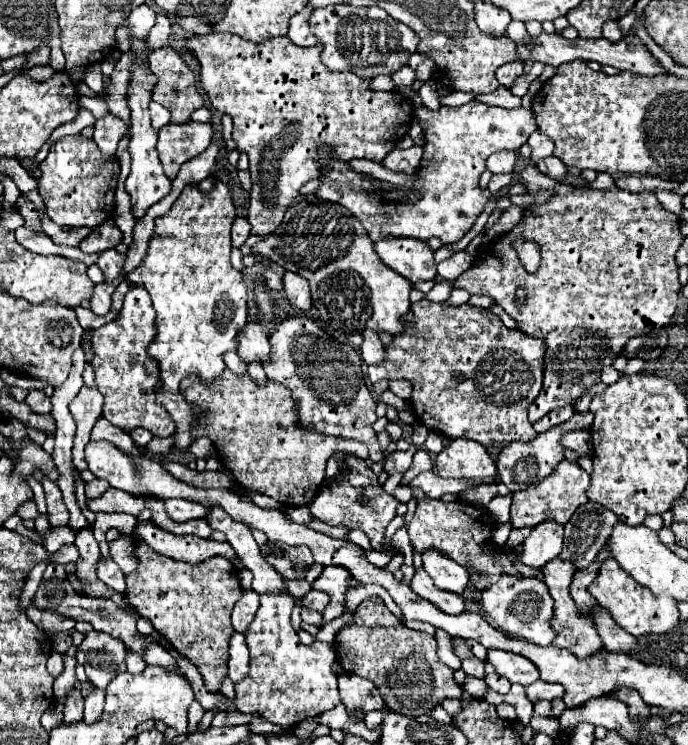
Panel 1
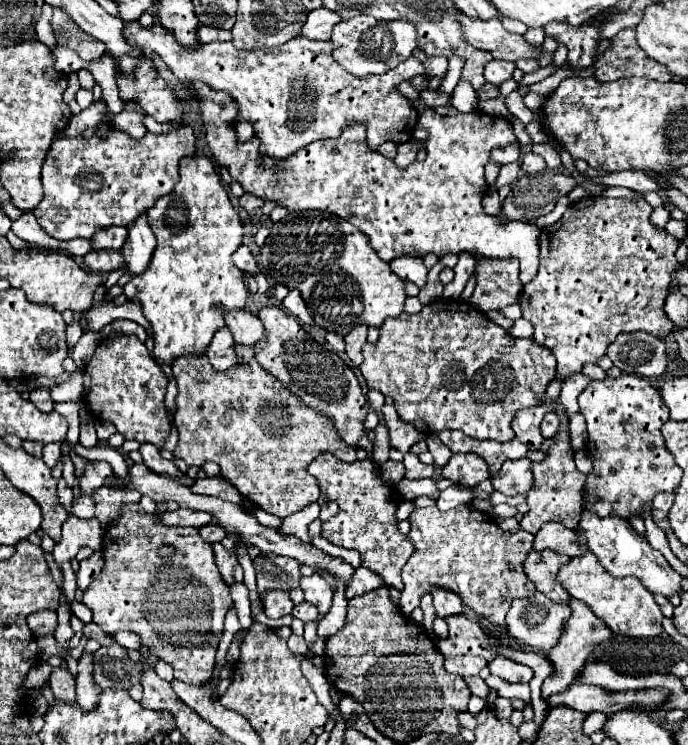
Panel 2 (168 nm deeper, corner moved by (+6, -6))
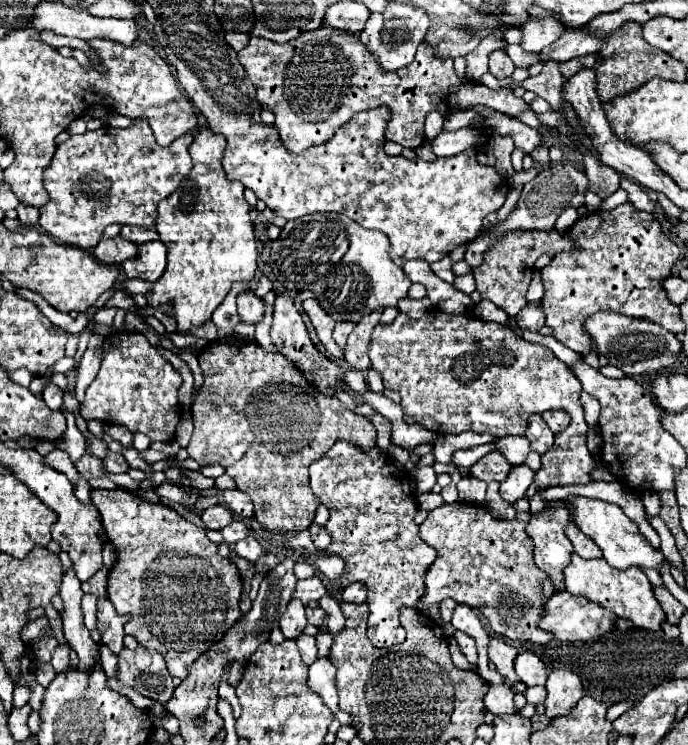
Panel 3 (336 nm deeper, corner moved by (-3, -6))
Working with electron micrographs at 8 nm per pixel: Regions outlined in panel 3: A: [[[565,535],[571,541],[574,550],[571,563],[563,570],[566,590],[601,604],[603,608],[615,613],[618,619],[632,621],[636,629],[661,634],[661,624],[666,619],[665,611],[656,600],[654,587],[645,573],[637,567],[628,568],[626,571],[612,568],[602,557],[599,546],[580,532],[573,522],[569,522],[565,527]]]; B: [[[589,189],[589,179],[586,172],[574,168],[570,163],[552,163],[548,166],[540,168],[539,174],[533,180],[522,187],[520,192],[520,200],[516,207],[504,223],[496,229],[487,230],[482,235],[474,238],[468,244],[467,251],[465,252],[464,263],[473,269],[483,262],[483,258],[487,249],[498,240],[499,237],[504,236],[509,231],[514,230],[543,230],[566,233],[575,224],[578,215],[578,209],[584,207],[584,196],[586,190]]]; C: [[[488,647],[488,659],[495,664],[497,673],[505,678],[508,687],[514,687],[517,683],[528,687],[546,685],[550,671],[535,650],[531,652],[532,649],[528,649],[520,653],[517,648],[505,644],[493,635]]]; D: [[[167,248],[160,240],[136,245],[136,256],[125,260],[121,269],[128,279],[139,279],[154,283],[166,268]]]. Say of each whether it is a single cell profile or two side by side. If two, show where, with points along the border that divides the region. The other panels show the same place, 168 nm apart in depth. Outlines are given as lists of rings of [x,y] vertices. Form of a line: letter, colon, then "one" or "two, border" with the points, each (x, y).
A: two, border (573, 551), (586, 558), (601, 557)
B: two, border (577, 209), (571, 206), (566, 208), (556, 218), (553, 226), (554, 229)
C: two, border (520, 653), (515, 657), (513, 666), (514, 672), (521, 682)
D: one

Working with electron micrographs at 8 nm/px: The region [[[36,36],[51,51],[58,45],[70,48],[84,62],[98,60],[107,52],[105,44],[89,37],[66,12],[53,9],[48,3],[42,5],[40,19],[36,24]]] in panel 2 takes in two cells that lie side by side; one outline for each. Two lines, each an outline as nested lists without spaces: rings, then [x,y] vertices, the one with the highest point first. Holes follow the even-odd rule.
[[[45,3],[42,5],[40,19],[36,24],[37,40],[40,40],[51,51],[55,50],[56,46],[59,45],[51,25],[52,16],[53,7]]]
[[[53,9],[51,25],[58,44],[64,48],[74,50],[84,62],[98,60],[107,52],[105,44],[85,34],[74,23],[74,19],[67,16],[66,12],[61,11],[61,9]]]

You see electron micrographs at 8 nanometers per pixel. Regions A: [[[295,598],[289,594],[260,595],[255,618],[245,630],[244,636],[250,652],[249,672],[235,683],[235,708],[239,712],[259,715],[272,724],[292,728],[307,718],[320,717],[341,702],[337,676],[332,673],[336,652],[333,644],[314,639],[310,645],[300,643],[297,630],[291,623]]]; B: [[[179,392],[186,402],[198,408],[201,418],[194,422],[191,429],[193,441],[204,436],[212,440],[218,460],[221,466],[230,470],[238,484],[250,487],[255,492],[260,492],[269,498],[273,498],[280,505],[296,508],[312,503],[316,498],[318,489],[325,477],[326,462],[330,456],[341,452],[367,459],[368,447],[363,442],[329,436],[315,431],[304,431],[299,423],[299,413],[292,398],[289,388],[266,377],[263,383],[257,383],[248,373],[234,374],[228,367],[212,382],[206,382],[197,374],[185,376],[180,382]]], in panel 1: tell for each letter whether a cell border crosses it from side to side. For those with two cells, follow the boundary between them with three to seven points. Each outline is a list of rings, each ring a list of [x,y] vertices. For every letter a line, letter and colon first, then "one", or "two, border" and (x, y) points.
A: one
B: one

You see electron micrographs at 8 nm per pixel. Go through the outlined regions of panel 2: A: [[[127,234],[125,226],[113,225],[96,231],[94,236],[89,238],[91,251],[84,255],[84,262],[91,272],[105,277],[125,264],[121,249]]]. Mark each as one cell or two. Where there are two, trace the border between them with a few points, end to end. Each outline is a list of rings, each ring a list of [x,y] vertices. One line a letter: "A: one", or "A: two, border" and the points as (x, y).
A: two, border (91, 250), (106, 250), (120, 251)

